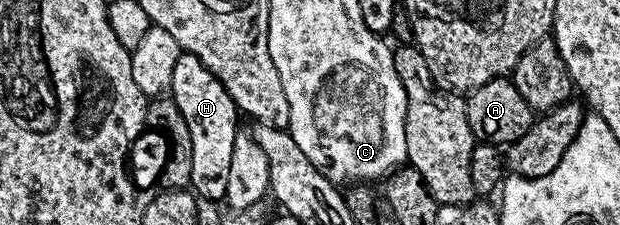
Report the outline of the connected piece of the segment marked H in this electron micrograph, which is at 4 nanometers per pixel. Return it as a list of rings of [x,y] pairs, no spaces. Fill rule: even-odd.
[[[185,52],[179,53],[178,59],[176,60],[176,68],[172,68],[172,80],[170,81],[168,94],[169,97],[173,98],[176,108],[180,108],[180,112],[184,116],[184,124],[188,124],[188,132],[192,132],[192,176],[190,177],[190,186],[192,187],[193,193],[197,195],[199,199],[205,200],[205,198],[207,198],[210,202],[216,201],[217,198],[218,201],[225,199],[226,189],[228,188],[228,167],[232,164],[232,144],[236,140],[236,136],[240,129],[240,123],[237,122],[237,118],[240,118],[238,107],[234,105],[232,96],[228,96],[224,84],[220,84],[218,77],[196,56],[192,56]]]

